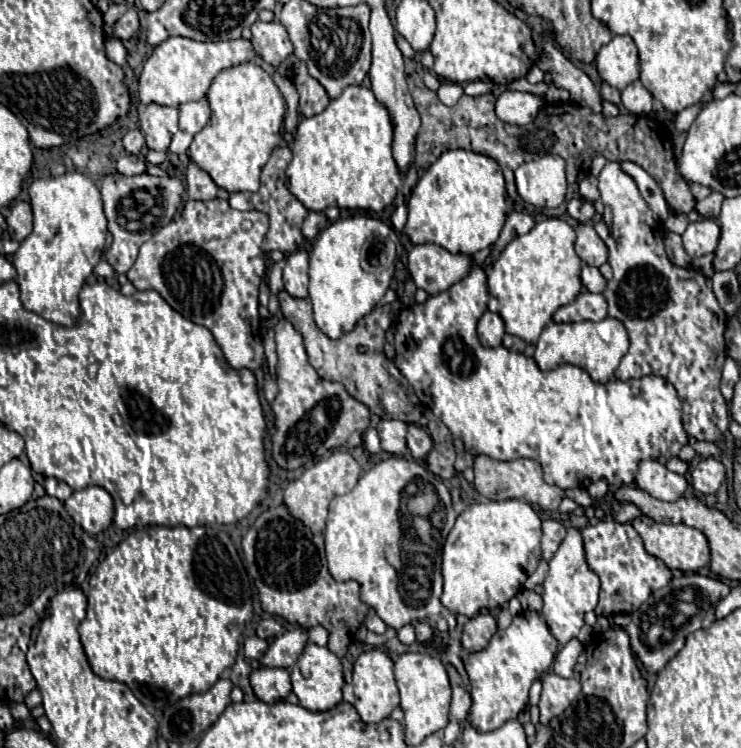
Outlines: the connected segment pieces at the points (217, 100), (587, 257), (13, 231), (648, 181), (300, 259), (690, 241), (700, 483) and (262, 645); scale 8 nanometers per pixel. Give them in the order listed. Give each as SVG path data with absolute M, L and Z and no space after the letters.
M238 64L222 70L208 94L212 116L210 122L194 136L190 144L190 160L208 172L212 180L232 192L256 192L260 188L260 172L270 152L282 142L282 126L286 102L270 74L256 64Z
M600 236L598 240L590 240L590 246L576 246L576 254L580 256L582 262L590 266L602 266L608 260L608 250Z
M16 202L10 208L10 214L6 216L8 222L8 234L12 240L22 242L32 232L32 210L28 202Z
M622 162L622 170L634 178L642 198L648 202L648 206L654 212L656 220L664 222L670 216L670 208L668 208L668 204L664 200L664 194L662 194L662 188L658 186L658 182L644 168L640 168L634 162Z
M298 250L284 266L284 290L292 298L308 298L308 252Z
M698 220L698 222L690 222L686 232L682 234L684 240L684 250L692 256L704 256L704 254L712 254L718 246L718 238L720 238L720 228L714 220Z
M704 458L690 470L694 490L702 494L716 494L720 484L724 482L724 464L716 458Z
M248 636L244 640L244 656L246 658L260 658L266 648L268 648L268 642L258 636Z

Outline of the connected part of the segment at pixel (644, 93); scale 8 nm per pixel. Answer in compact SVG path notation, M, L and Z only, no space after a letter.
M640 80L632 82L630 86L626 86L622 90L622 104L630 114L636 116L648 116L652 112L654 106L654 98L652 94L642 86Z

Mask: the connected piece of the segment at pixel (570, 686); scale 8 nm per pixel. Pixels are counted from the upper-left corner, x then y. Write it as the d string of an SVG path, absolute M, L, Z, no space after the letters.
M554 672L542 676L542 696L540 696L540 722L548 724L554 716L560 716L572 700L580 694L580 682L576 678L562 678Z

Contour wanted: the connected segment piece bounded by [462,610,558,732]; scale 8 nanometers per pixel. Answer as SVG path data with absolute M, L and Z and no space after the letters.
M524 610L514 616L506 630L498 630L490 644L478 652L464 652L462 662L472 684L470 722L480 732L500 728L504 722L516 718L528 706L528 690L536 678L554 664L558 642L548 632L548 624L540 612Z

